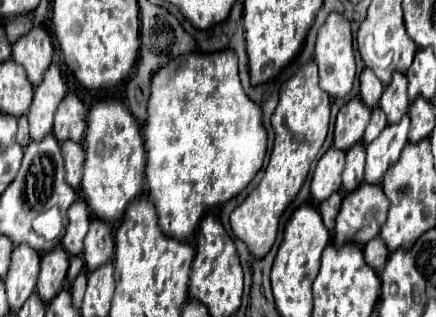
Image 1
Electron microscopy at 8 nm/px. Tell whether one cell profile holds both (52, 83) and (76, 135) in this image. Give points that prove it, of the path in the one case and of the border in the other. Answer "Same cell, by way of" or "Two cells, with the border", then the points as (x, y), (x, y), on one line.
Two cells, with the border (52, 132), (54, 125), (54, 116), (56, 115), (59, 103), (65, 98), (65, 95), (67, 95), (67, 93), (70, 90)

